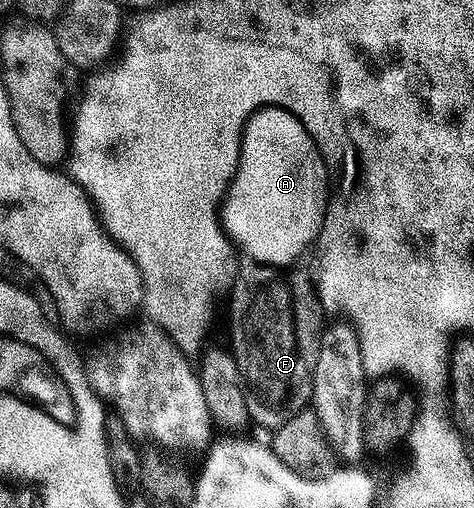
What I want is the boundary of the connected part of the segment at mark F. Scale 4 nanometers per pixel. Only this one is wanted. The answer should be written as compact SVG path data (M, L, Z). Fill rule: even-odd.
M245 263L236 270L227 294L233 320L231 352L239 367L249 420L268 431L306 412L312 402L313 372L323 332L323 306L310 274L289 272L293 271Z

